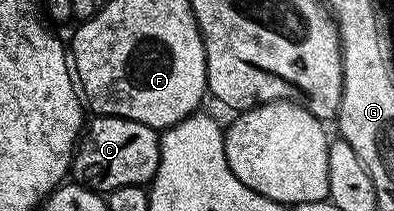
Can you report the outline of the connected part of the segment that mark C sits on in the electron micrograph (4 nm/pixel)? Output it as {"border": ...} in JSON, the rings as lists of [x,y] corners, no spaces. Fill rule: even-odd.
{"border":[[[93,115],[79,141],[78,151],[73,155],[71,175],[75,183],[101,194],[113,192],[122,186],[151,185],[160,161],[160,137],[157,129],[142,122],[121,116]]]}

